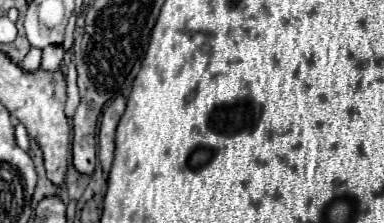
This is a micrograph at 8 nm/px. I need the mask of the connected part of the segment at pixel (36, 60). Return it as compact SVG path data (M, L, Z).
M31 48L29 54L25 56L25 60L21 62L21 68L31 72L33 68L39 68L39 64L41 64L41 50L39 48Z

